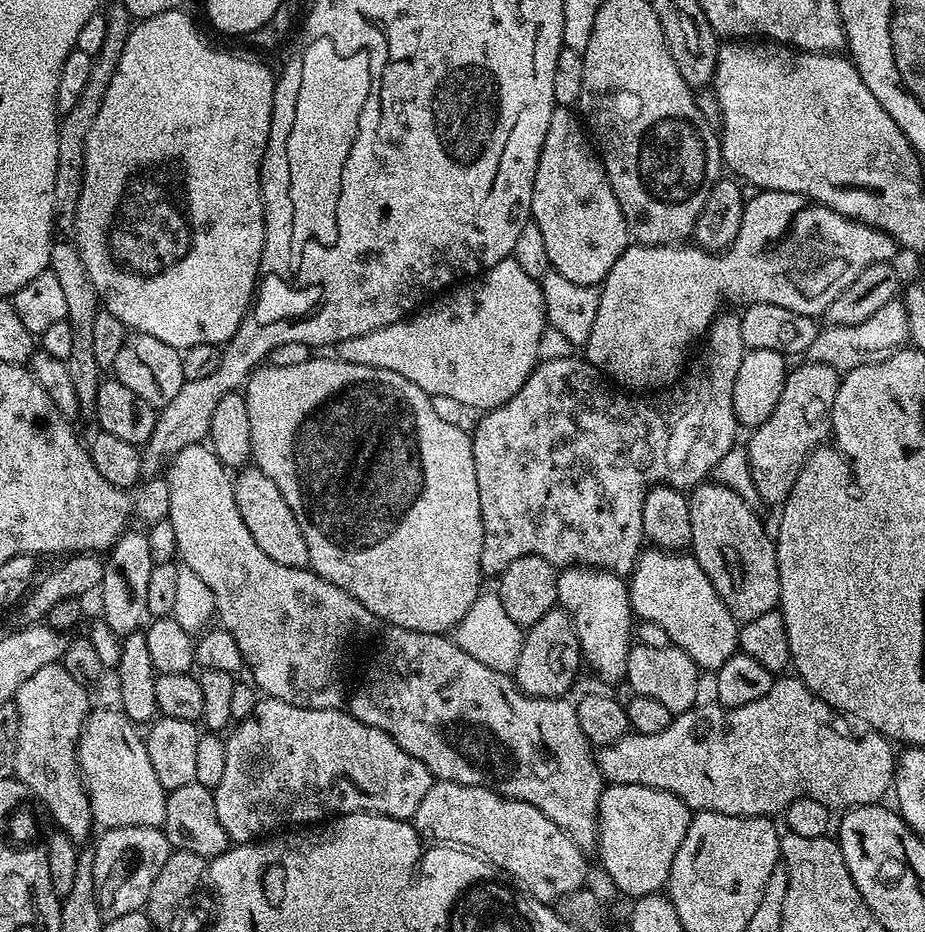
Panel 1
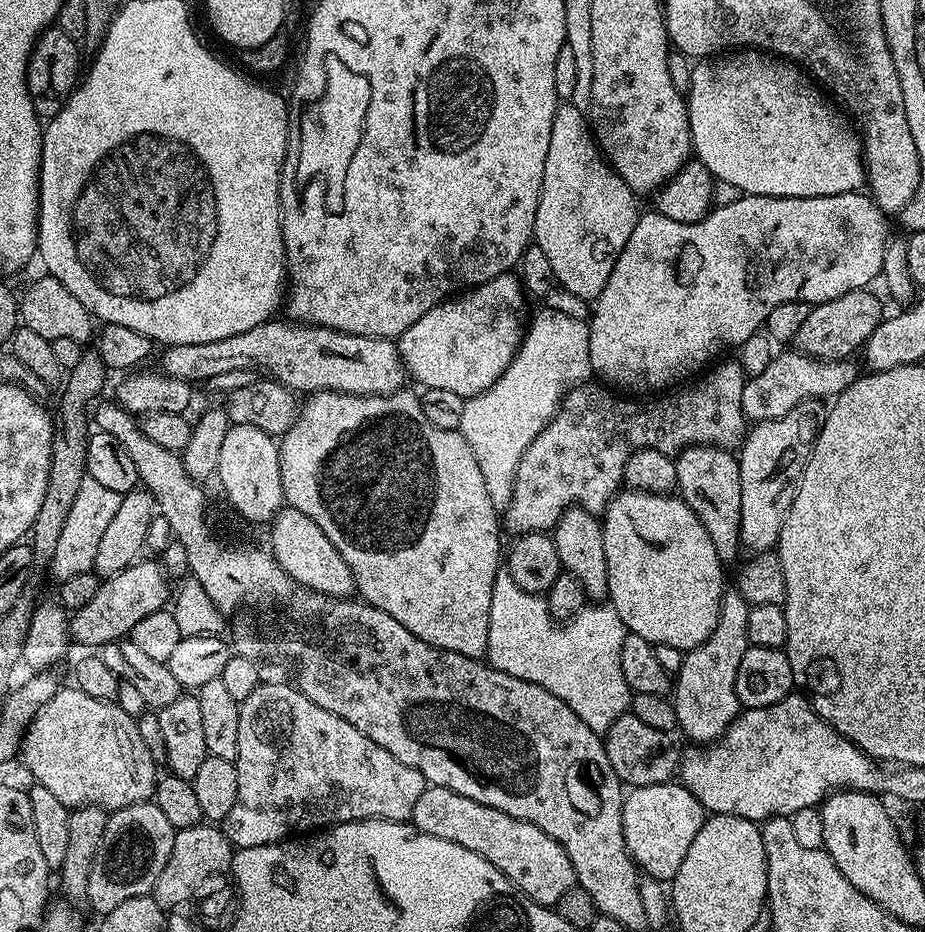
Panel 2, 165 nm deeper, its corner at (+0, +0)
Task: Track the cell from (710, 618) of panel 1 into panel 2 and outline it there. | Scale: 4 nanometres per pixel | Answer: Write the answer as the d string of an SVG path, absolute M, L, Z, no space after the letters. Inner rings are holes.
M621 490L603 513L602 527L608 571L607 599L618 618L622 618L625 629L647 644L676 647L682 653L702 646L714 634L714 626L719 625L720 602L726 591L725 565L694 510L676 494Z

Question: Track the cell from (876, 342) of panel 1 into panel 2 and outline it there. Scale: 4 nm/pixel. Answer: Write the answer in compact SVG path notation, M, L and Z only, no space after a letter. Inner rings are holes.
M795 350L784 352L781 356L780 353L773 355L766 370L744 381L742 410L745 421L780 420L801 404L816 402L819 396L840 396L858 378L858 371L852 363L851 359L815 360Z

